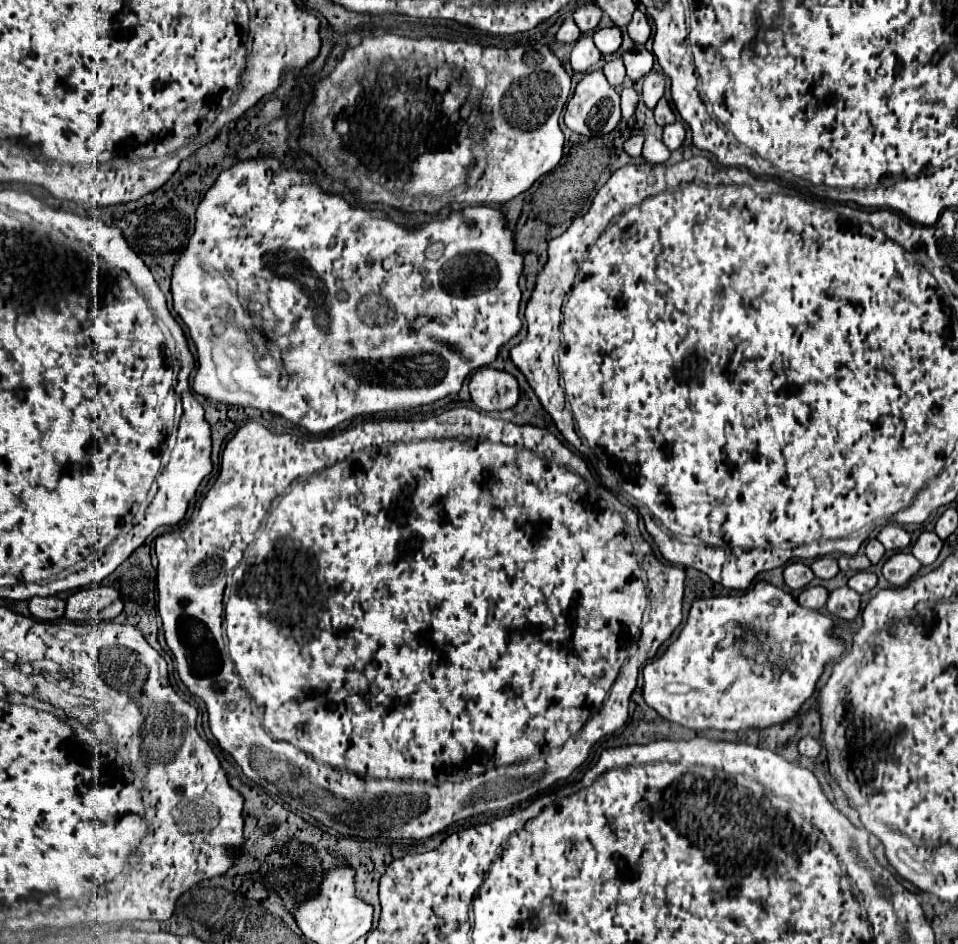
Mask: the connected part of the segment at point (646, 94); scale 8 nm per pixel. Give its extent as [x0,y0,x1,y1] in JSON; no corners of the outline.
[642,73,666,109]

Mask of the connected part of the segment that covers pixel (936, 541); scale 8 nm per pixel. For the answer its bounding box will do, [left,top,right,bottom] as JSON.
[912,531,942,565]

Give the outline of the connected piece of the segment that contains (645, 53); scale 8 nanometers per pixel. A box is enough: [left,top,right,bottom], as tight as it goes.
[622,45,654,81]

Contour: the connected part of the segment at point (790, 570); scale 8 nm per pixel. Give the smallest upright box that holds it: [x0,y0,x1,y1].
[784,563,814,589]

